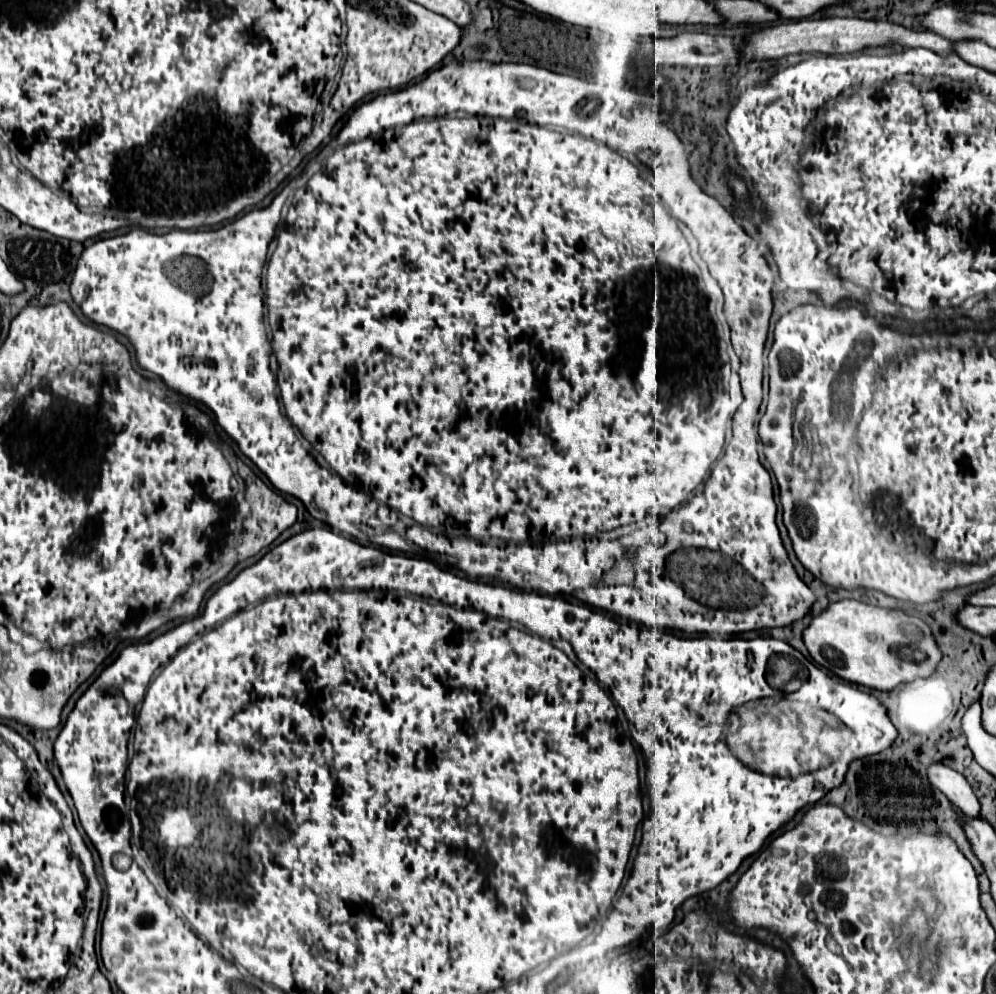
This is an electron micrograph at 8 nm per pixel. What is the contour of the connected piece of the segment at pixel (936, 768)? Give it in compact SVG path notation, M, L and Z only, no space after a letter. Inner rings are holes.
M932 762L926 768L926 774L930 784L936 786L942 794L946 794L946 798L954 802L964 814L980 816L980 802L974 796L966 778L962 778L962 774L958 774L956 770L952 770L942 762Z

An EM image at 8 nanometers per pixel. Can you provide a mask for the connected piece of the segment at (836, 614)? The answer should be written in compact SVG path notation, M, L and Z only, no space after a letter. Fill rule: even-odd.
M856 598L830 602L820 614L812 616L802 638L810 656L820 666L848 682L876 690L892 690L902 682L932 674L934 666L940 662L930 628L920 618L906 614L904 624L902 610L882 608Z

